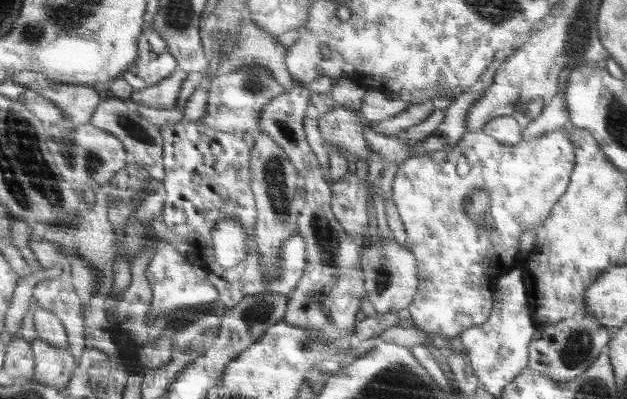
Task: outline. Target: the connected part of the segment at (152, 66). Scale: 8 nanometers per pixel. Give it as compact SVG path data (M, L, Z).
M151 28L140 35L139 60L122 75L134 90L158 84L160 80L168 78L177 67L177 61L162 37Z

